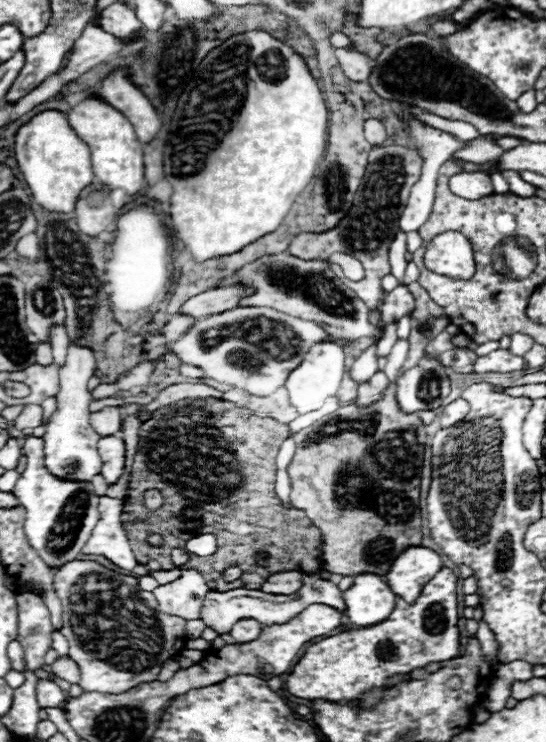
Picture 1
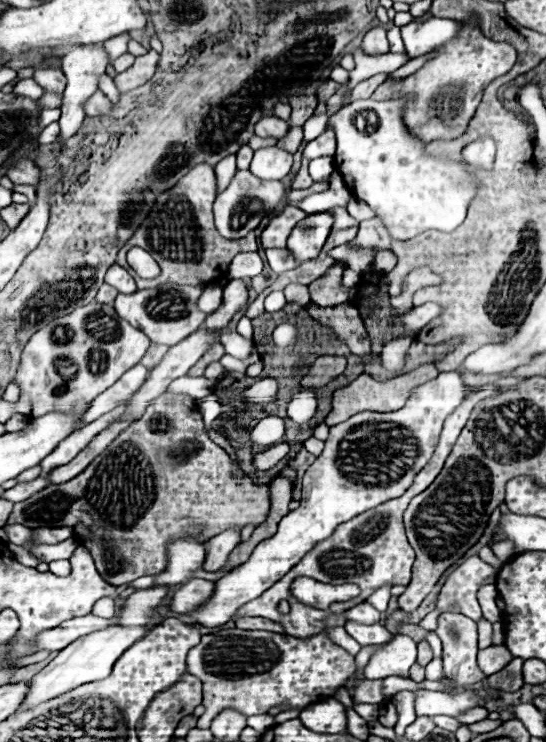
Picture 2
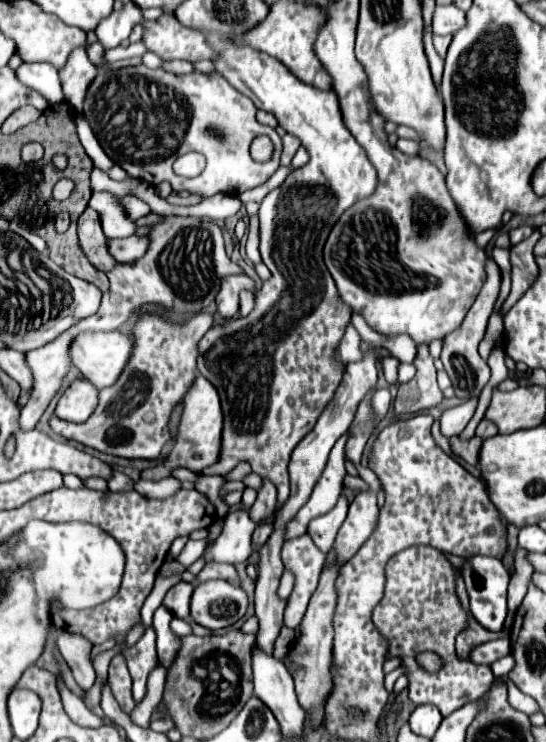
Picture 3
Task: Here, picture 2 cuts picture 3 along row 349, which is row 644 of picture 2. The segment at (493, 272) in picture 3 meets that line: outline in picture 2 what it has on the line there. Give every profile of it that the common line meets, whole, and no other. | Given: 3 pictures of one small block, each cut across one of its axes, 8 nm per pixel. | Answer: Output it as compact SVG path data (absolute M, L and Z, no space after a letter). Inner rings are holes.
M444 612L438 616L438 626L434 630L442 640L442 660L448 686L468 686L486 678L486 674L476 664L478 652L478 632L476 622L462 616Z

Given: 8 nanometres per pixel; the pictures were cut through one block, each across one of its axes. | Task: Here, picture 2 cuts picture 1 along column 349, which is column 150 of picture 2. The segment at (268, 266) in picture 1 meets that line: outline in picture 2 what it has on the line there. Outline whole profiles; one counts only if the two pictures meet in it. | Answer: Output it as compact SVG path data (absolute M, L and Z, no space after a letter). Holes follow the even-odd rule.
M176 284L174 288L160 286L160 288L136 290L134 296L118 294L114 308L116 308L118 316L128 320L132 326L140 328L152 342L174 346L178 342L182 342L186 336L194 334L202 326L202 322L206 320L206 314L198 312L198 306L196 306L202 290L204 288L182 286L182 284Z

